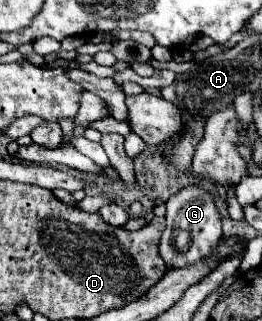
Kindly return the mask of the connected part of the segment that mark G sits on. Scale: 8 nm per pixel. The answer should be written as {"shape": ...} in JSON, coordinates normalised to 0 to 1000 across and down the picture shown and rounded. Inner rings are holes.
{"shape":[[[698,586],[637,623],[637,704],[607,748],[607,791],[645,835],[706,835],[760,810],[805,804],[813,779],[844,760],[844,673],[821,648],[805,598],[782,586]]]}

